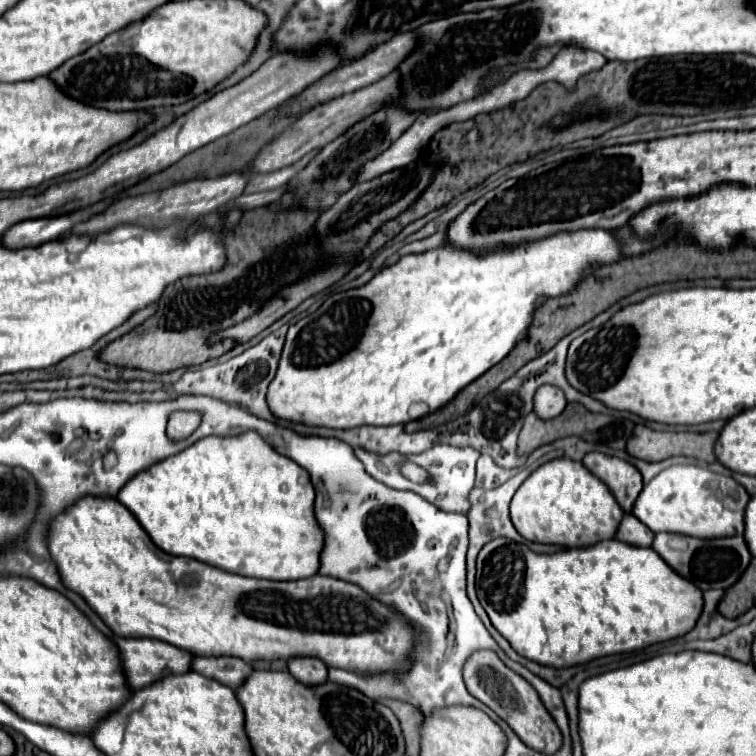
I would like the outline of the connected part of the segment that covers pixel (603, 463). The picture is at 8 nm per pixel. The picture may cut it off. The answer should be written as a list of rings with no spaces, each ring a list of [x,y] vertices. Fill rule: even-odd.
[[[588,453],[582,459],[582,463],[592,475],[596,475],[610,489],[622,511],[630,513],[642,491],[640,471],[628,461],[604,453]]]

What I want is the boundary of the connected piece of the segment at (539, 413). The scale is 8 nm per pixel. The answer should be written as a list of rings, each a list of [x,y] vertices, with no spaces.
[[[540,387],[534,395],[534,413],[538,419],[554,419],[566,407],[564,393],[558,387]]]

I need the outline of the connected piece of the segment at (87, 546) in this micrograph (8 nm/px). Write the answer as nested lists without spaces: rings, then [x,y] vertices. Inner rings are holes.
[[[80,499],[52,523],[48,547],[64,585],[80,593],[116,637],[158,639],[196,655],[234,655],[244,661],[318,657],[328,667],[346,669],[364,677],[380,675],[384,671],[402,673],[412,667],[412,649],[418,635],[416,627],[394,607],[380,603],[356,583],[324,575],[298,581],[252,579],[222,571],[190,557],[168,555],[152,543],[136,517],[116,499]]]

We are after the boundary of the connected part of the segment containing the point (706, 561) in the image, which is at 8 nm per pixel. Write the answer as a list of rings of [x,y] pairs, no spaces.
[[[658,533],[654,537],[652,549],[668,561],[672,569],[678,571],[684,579],[696,583],[702,591],[706,589],[728,589],[732,587],[742,573],[746,571],[752,555],[748,551],[748,545],[742,537],[722,537],[722,539],[696,539],[696,537],[684,537],[686,547],[680,551],[680,535],[672,533]]]

